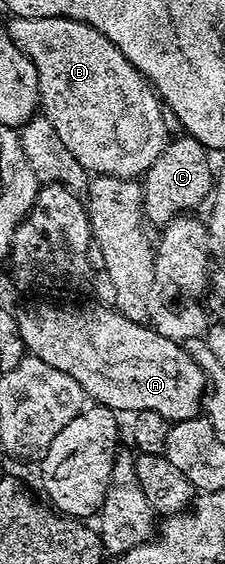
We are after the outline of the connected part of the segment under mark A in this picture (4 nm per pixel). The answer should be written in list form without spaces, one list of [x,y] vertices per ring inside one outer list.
[[[41,301],[18,314],[18,336],[34,357],[71,375],[86,396],[116,413],[156,411],[171,423],[202,412],[205,373],[184,344],[159,335],[150,326],[133,322],[108,304],[77,307]]]

